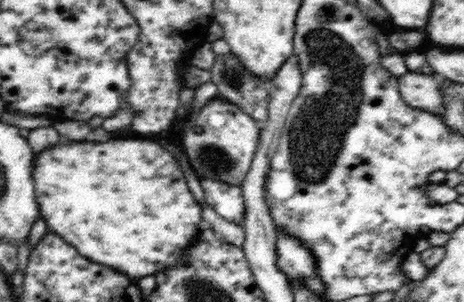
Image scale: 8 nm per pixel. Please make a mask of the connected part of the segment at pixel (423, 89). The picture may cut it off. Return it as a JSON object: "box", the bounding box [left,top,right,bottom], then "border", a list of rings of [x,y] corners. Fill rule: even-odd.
{"box":[398,72,448,115],"border":[[[407,72],[398,76],[398,89],[409,106],[437,115],[444,109],[442,86],[448,82],[433,74]]]}

